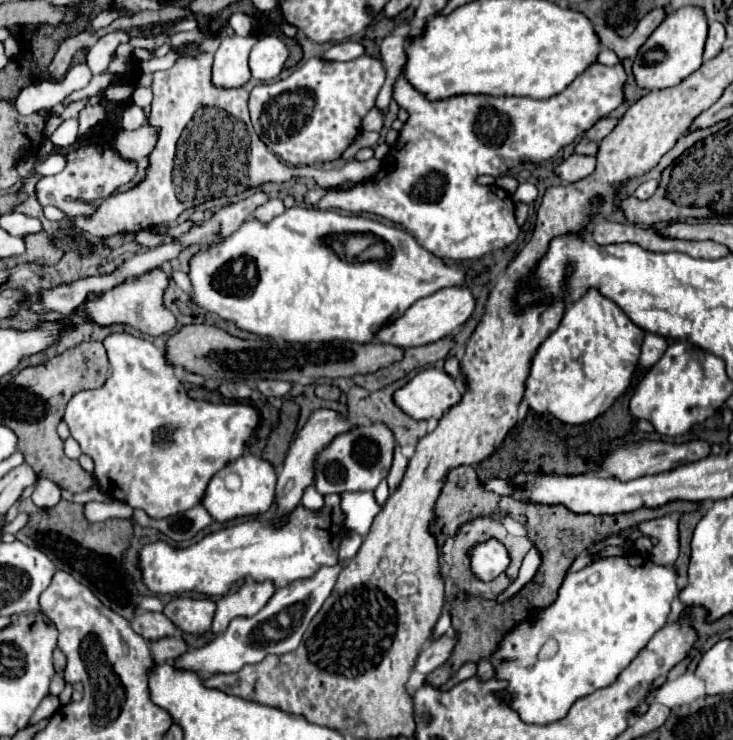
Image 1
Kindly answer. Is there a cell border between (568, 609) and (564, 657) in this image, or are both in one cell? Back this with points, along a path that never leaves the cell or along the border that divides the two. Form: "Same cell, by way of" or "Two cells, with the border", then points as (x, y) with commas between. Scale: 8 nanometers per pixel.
Same cell, by way of (573, 635)

